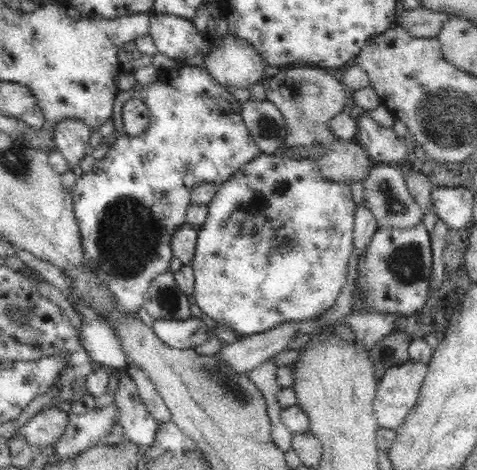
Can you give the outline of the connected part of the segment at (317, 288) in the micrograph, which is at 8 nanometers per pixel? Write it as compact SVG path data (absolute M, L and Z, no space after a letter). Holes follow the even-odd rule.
M261 152L260 156L244 164L226 182L219 185L216 196L214 196L212 202L207 204L208 218L197 229L196 248L194 248L194 256L192 256L192 262L190 262L190 267L194 271L192 295L195 304L198 305L202 312L230 327L233 331L237 331L238 334L251 335L263 333L266 330L275 328L275 326L284 324L284 322L300 322L300 320L315 318L334 304L346 282L347 262L353 254L353 228L357 206L354 204L350 186L346 186L343 182L324 180L317 169L316 161L312 161L311 158L295 160L295 158ZM244 208L249 212L246 220L239 222L230 219L232 212L244 210Z

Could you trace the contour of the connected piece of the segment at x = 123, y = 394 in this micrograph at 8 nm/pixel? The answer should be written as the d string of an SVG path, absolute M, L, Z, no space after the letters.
M121 370L114 403L118 407L118 422L123 426L125 438L138 445L143 451L153 444L159 427L140 398L136 383Z

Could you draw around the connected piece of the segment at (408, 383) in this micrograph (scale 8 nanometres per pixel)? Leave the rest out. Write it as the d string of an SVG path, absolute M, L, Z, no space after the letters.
M408 360L391 366L377 381L373 409L380 427L396 430L416 404L427 364Z

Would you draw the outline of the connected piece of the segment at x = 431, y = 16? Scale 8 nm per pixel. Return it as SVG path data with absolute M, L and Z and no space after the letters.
M414 8L400 12L397 25L413 37L437 38L448 16L430 11L428 8Z

